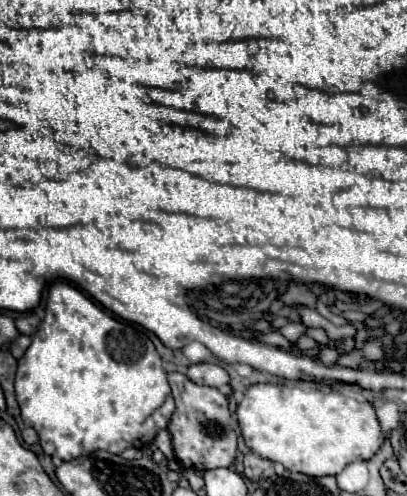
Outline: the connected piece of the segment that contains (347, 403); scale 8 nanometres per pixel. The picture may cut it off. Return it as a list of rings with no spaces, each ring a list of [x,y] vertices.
[[[304,382],[303,388],[296,386],[274,386],[274,384],[252,384],[244,400],[238,404],[238,424],[242,428],[242,436],[246,446],[268,458],[272,462],[284,464],[290,472],[302,472],[308,476],[336,476],[340,474],[350,462],[356,460],[370,460],[380,446],[384,444],[384,432],[378,422],[376,410],[370,402],[358,402],[340,394],[340,384],[328,385],[328,390],[321,388],[309,389],[309,382]]]

